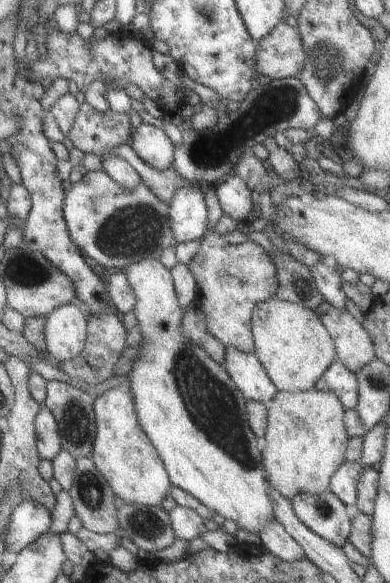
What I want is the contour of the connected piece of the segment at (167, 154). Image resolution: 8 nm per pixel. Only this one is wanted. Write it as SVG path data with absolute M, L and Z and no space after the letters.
M150 124L132 128L128 144L136 157L150 168L163 170L173 161L174 146L163 130Z

